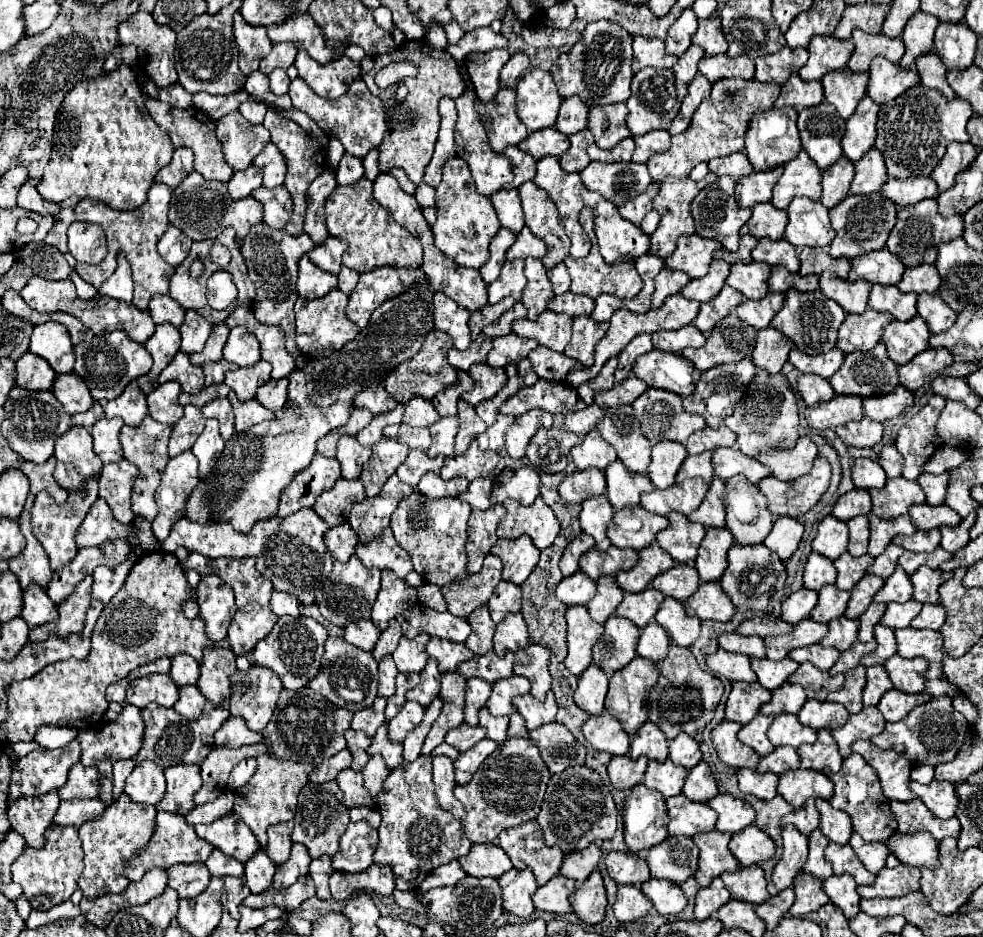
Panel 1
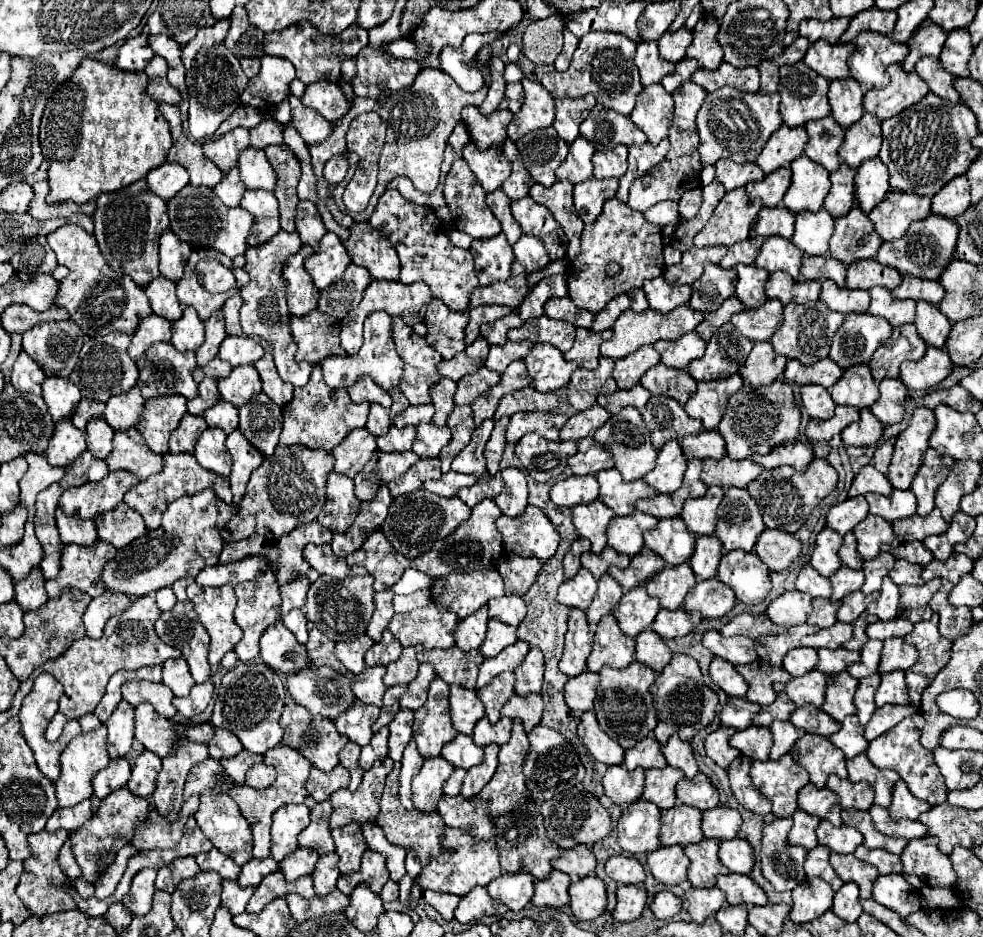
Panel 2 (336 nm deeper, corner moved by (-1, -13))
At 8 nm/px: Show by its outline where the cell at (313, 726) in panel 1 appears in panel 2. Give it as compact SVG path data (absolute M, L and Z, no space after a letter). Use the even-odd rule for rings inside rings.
M291 702L291 704L285 704L283 708L283 714L281 714L281 726L285 730L285 736L283 736L283 746L291 746L293 750L299 750L299 754L303 758L307 758L311 762L311 766L323 770L323 772L331 772L339 760L337 760L337 754L343 750L347 738L343 738L333 720L329 718L319 718L319 714L311 714L307 708Z

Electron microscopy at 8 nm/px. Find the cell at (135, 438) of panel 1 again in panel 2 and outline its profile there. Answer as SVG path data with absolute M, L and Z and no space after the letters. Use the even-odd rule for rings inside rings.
M129 428L127 432L117 432L113 438L113 452L107 456L109 470L127 470L133 472L139 480L149 478L151 474L159 474L163 468L163 454L155 454L143 442L143 436L137 428Z

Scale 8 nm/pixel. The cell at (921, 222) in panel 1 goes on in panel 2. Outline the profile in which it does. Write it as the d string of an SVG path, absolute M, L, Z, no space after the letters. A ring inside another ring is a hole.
M929 214L923 220L911 222L911 226L903 238L883 242L883 246L877 254L877 260L883 266L891 266L891 268L899 270L901 274L911 274L911 276L927 278L927 280L939 280L939 276L943 274L947 264L953 260L951 256L955 252L957 232L959 232L959 228L955 226L953 218L949 220L949 218L943 218L937 214Z

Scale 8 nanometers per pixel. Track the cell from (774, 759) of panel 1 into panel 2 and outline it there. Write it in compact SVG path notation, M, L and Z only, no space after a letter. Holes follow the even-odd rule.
M785 754L779 760L753 762L751 780L755 788L773 802L773 814L791 816L797 810L797 790L809 782L809 774Z

